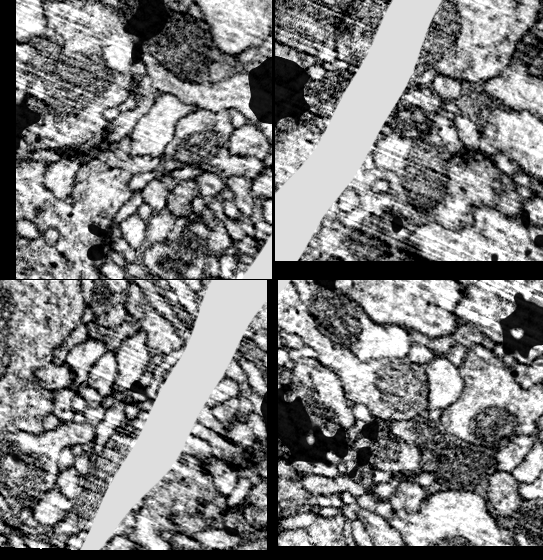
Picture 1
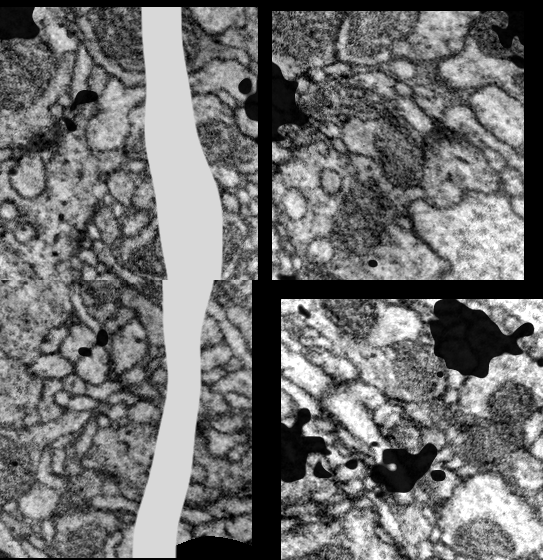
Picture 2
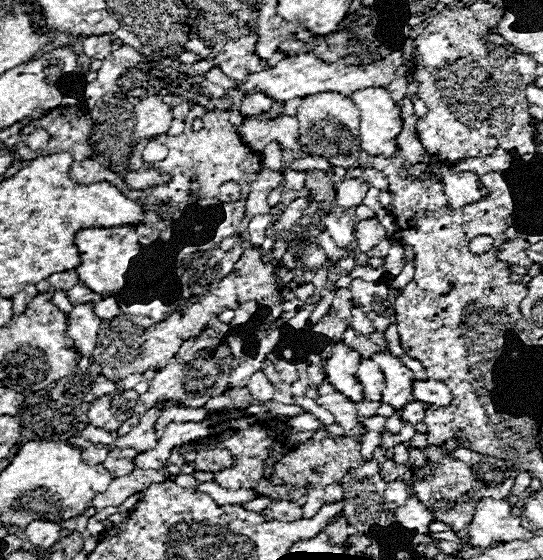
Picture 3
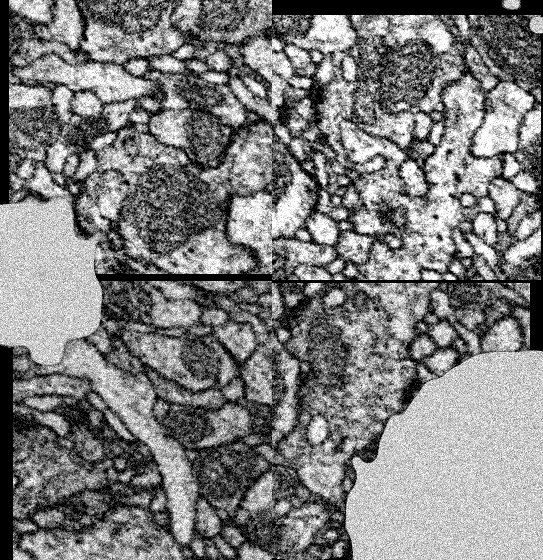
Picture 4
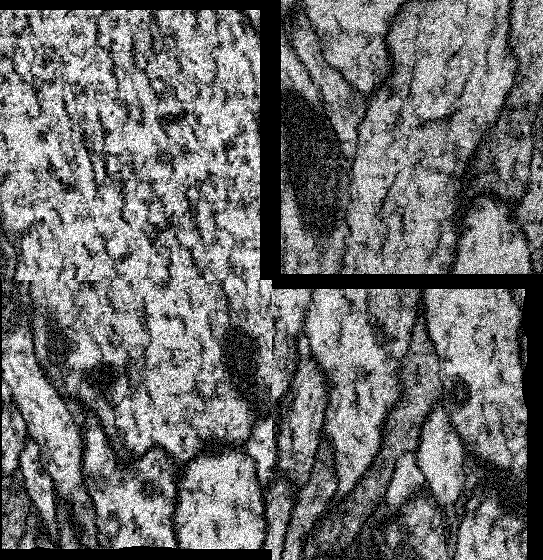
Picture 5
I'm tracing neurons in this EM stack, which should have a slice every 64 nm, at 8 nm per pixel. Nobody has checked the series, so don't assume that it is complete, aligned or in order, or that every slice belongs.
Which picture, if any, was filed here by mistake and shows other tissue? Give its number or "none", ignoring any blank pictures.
5

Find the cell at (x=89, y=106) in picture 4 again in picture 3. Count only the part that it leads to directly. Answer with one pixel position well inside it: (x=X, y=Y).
(x=257, y=105)

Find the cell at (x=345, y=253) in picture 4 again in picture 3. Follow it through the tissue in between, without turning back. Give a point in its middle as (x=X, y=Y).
(x=512, y=253)

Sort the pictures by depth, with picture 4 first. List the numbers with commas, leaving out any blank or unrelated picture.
4, 2, 1, 3

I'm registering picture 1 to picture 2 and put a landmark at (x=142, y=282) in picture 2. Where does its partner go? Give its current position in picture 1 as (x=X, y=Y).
(x=153, y=287)

